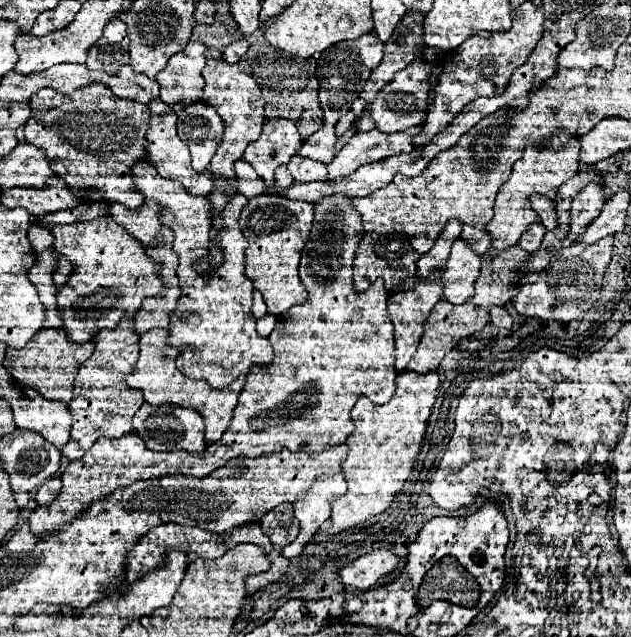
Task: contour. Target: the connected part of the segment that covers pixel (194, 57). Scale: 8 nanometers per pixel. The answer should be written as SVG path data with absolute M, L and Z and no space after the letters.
M189 41L189 45L171 57L167 69L159 73L157 83L161 85L161 99L167 105L177 103L197 103L203 99L203 77L201 69L205 65L205 45L199 41Z

